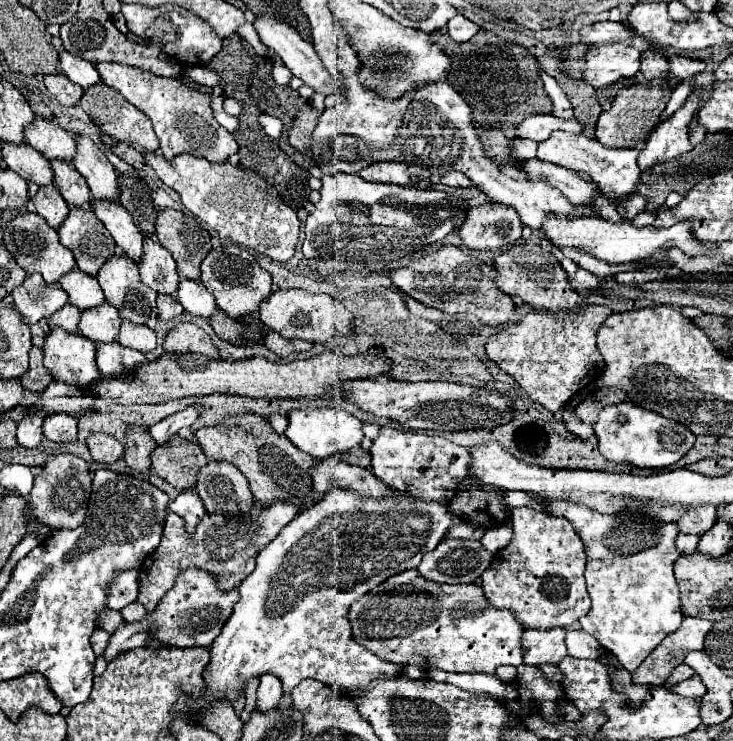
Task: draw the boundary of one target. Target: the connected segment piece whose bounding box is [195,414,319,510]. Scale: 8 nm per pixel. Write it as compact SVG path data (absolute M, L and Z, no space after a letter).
M239 414L227 418L221 426L197 430L195 438L209 460L229 462L241 470L241 474L249 480L255 500L261 506L269 508L275 502L287 502L295 504L299 510L307 510L319 502L315 498L313 480L309 474L309 470L315 468L319 460L305 456L305 452L297 450L289 438L275 434L267 418L257 414Z

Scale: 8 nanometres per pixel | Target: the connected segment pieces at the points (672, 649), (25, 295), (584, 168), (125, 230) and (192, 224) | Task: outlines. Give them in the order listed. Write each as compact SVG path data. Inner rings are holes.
M683 618L683 624L671 632L631 674L635 684L663 684L669 676L671 668L681 664L689 650L701 650L705 646L705 638L711 632L713 622Z
M37 274L27 276L25 282L11 292L11 296L13 296L15 310L29 324L53 316L69 302L69 296L65 290L61 290L61 286L45 284L45 280Z
M555 130L555 132L551 132L551 136L547 140L539 142L537 158L559 164L563 168L585 172L585 174L589 174L589 178L593 178L599 184L599 188L603 190L603 194L607 198L619 198L619 196L637 192L637 188L641 184L641 170L637 166L639 152L641 152L641 148L627 148L627 150L625 148L605 148L597 140L591 140L581 132L571 134L571 132Z
M107 200L95 202L93 212L105 224L105 228L111 232L111 236L115 238L115 244L125 252L125 256L129 256L135 264L141 262L143 236L137 230L137 226L133 224L133 218L129 216L129 212L125 212L125 208L119 206L117 202L107 202Z
M163 210L157 216L157 238L177 262L179 276L201 280L201 262L211 252L211 234L195 216L179 210Z

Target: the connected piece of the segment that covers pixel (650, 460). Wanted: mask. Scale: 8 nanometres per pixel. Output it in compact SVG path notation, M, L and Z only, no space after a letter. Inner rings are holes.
M627 402L601 410L593 430L599 440L599 452L605 460L615 464L631 464L641 470L667 468L679 462L695 444L695 434L683 424L665 420L663 416L655 416L653 412L645 412L637 406L629 406Z

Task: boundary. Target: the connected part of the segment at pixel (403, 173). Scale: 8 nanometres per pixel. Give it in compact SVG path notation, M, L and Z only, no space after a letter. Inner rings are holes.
M381 162L373 164L359 172L361 178L369 182L385 182L385 184L401 184L413 188L429 188L431 186L431 172L413 164L405 162Z

